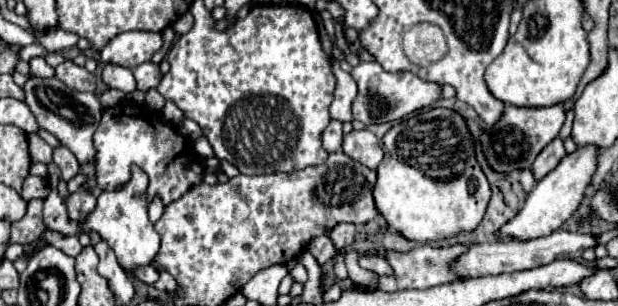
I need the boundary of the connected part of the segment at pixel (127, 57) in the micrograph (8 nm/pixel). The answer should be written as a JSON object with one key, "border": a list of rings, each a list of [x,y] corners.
{"border":[[[127,31],[113,37],[105,45],[105,49],[101,51],[101,61],[135,69],[137,65],[149,61],[161,49],[161,45],[161,33]]]}

